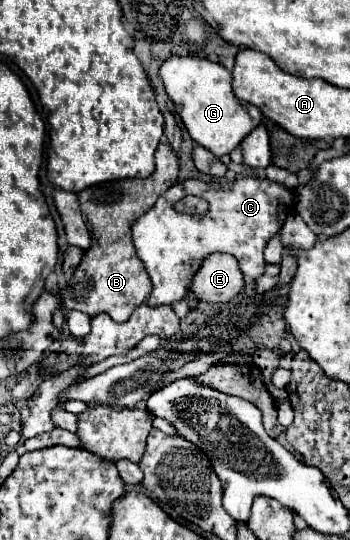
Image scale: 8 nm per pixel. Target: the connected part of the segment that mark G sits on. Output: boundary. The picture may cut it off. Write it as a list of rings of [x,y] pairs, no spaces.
[[[194,55],[170,57],[160,65],[160,77],[190,137],[198,145],[210,149],[216,157],[228,155],[262,121],[258,107],[236,99],[236,95],[232,93],[232,75],[218,63],[198,59]]]

